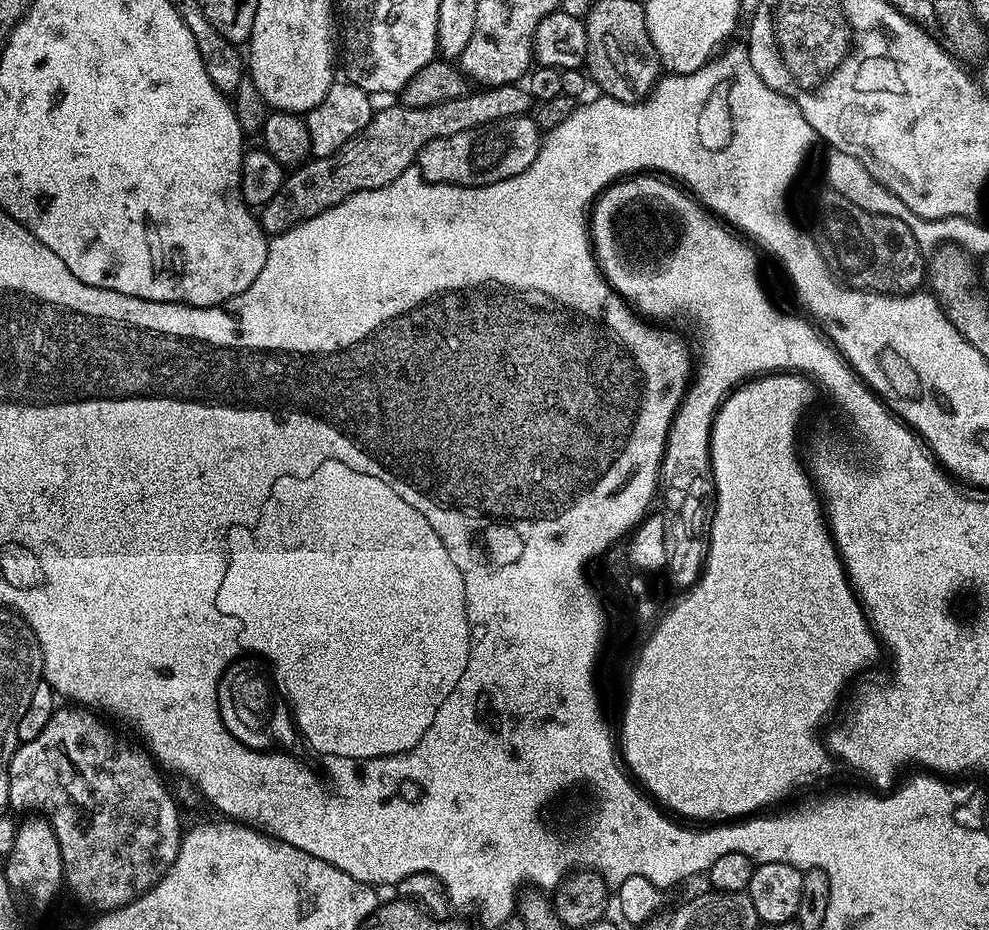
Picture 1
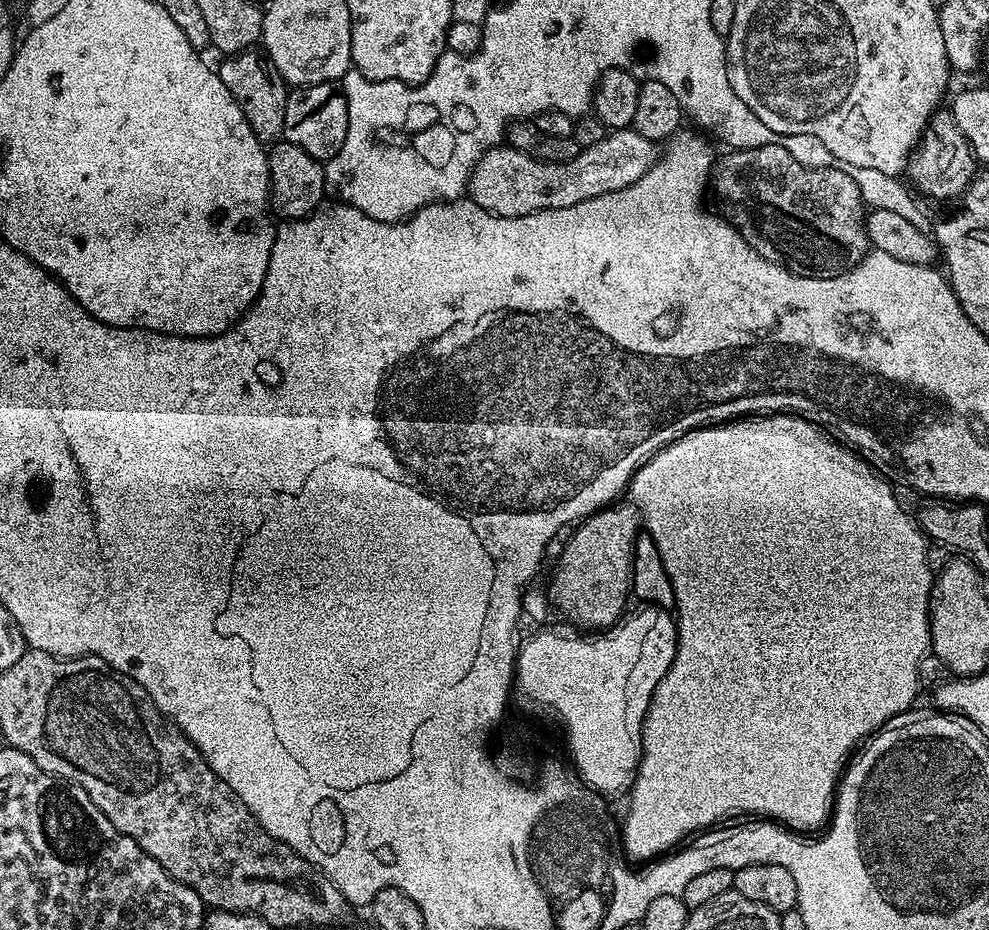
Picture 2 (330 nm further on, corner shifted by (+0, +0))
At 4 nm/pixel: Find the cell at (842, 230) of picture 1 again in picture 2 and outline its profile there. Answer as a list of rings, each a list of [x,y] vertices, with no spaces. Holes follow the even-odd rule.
[[[773,142],[771,144],[758,144],[755,146],[745,146],[729,151],[729,156],[721,155],[714,165],[712,179],[710,181],[711,191],[716,191],[716,200],[720,204],[724,204],[726,219],[728,223],[734,225],[750,247],[756,248],[758,254],[762,254],[762,258],[766,258],[775,264],[786,265],[791,272],[799,272],[806,276],[822,277],[822,276],[838,276],[841,272],[848,271],[853,267],[852,252],[856,252],[860,247],[868,244],[868,235],[864,229],[866,219],[866,205],[864,197],[860,194],[859,186],[854,182],[851,172],[843,172],[835,168],[807,168],[798,162],[798,158],[794,158],[794,154],[783,143]]]

